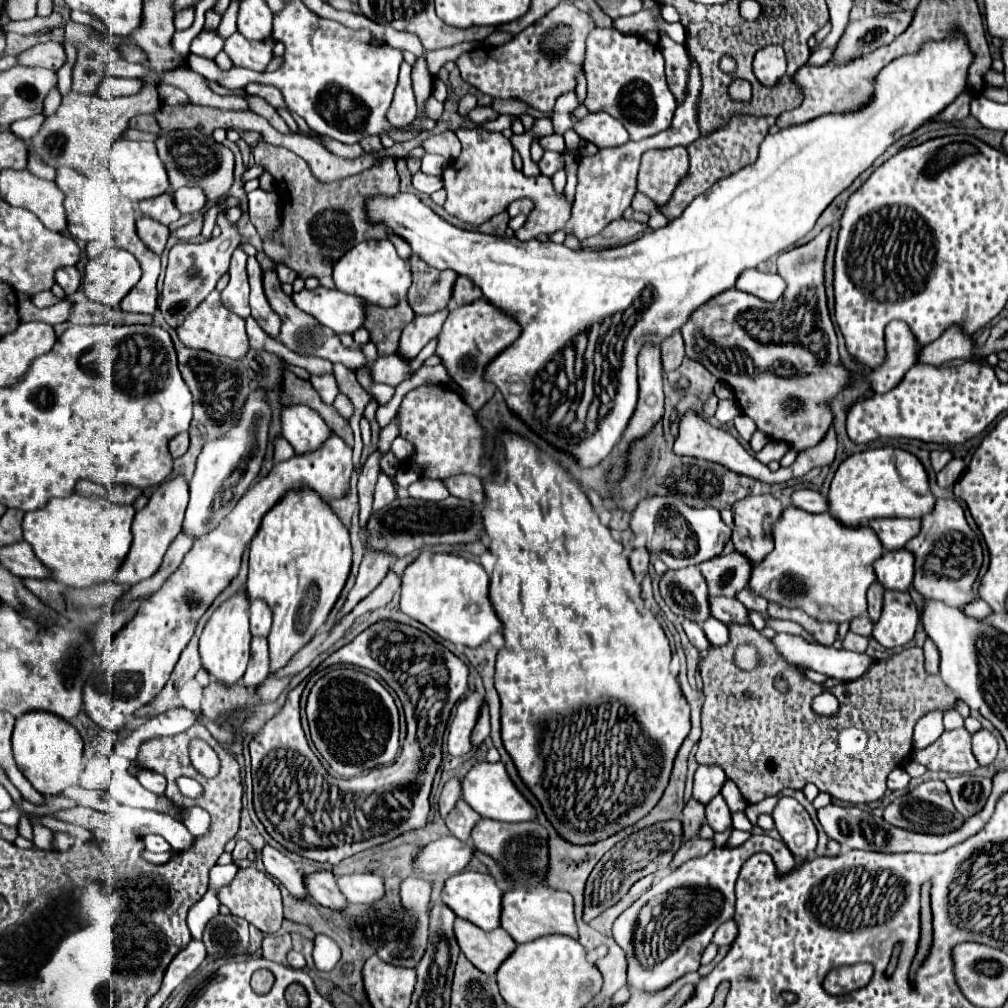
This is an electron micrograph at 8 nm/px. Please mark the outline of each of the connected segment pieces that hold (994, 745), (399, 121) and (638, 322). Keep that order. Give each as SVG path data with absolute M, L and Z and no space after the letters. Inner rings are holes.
M988 729L976 731L972 735L972 753L976 755L976 759L978 759L978 763L982 767L990 765L996 759L996 753L998 753L998 741L996 741L996 737Z
M404 63L400 67L400 79L398 79L394 99L392 99L392 105L390 105L390 111L388 111L390 123L398 125L398 127L412 123L416 119L416 113L418 113L416 97L414 97L414 91L412 91L410 71L412 71L412 67L408 63Z
M964 37L932 41L930 45L924 45L916 55L898 57L898 61L886 65L886 69L882 69L882 73L876 77L874 95L870 103L858 113L848 113L842 117L826 115L806 125L780 129L776 135L768 135L762 141L760 157L754 165L748 165L740 173L716 181L706 193L694 199L678 219L670 221L666 227L646 233L638 241L632 241L630 245L622 245L618 249L572 251L552 241L520 241L516 237L496 237L478 231L466 231L438 217L428 205L424 205L416 195L410 193L366 197L366 217L370 225L384 223L388 233L408 241L412 251L430 267L452 269L458 275L468 277L476 287L482 289L484 297L496 309L502 309L502 313L518 321L518 325L522 327L520 337L488 365L486 379L502 391L508 409L518 415L540 439L572 455L582 469L592 469L608 457L608 453L620 441L634 413L638 401L637 358L642 345L650 343L660 347L662 341L668 339L674 331L678 331L698 307L702 307L712 297L732 289L742 271L758 267L762 261L802 239L814 227L822 211L834 201L834 197L848 189L856 181L856 177L876 161L876 157L880 157L900 137L906 137L920 125L928 123L962 93L962 89L966 87L966 69L970 67L972 57L974 55L970 55ZM614 315L622 315L622 321L626 321L628 329L622 345L620 367L616 372L616 397L612 399L612 407L598 423L596 431L590 437L582 437L576 441L568 425L564 423L566 415L570 413L570 403L574 403L570 391L576 391L574 379L570 381L570 377L566 375L564 355L566 349L572 347L574 337L578 337L582 331L590 329L596 323L604 323L608 317Z

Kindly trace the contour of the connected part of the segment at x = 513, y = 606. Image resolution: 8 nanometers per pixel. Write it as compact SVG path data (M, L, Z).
M500 433L496 471L486 485L486 499L488 501L482 511L484 531L490 541L490 551L498 557L490 579L490 601L504 627L504 647L496 655L496 691L500 695L502 743L512 757L520 779L540 801L542 811L556 833L572 845L592 845L638 823L650 813L650 809L654 809L654 805L658 805L668 785L674 757L690 733L690 705L680 691L678 679L670 673L668 637L640 597L640 585L634 583L628 557L622 553L622 543L616 541L610 529L600 523L580 485L554 459L538 451L538 447L524 437Z

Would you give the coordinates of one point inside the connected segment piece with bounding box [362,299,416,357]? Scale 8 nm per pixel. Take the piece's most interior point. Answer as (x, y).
(384, 325)

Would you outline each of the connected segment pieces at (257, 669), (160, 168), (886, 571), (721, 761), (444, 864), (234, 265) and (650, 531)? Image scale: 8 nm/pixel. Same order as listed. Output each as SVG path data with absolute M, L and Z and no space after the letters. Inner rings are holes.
M262 637L252 639L250 663L248 663L248 669L242 677L246 689L258 689L266 681L268 663L270 663L270 659L268 659L268 641L262 641Z
M128 139L116 141L108 155L108 169L114 177L114 181L118 183L122 195L126 195L132 203L152 199L152 197L158 197L158 195L164 195L170 191L170 181L168 181L164 163L160 161L160 157L156 153L154 143L128 141Z
M906 547L892 551L884 549L882 557L874 561L874 573L884 589L908 591L914 577L914 555Z
M728 623L728 633L730 633L730 641L728 641L726 645L722 645L722 647L712 645L712 647L708 647L706 651L700 651L698 669L700 669L702 683L704 683L704 685L702 685L702 691L704 691L706 701L704 701L704 707L702 707L702 737L700 737L700 741L698 741L696 761L698 761L700 765L720 765L720 767L724 769L726 777L738 785L742 797L744 797L748 803L758 803L758 801L762 801L764 797L778 795L778 793L784 791L784 789L804 789L806 783L814 783L822 793L828 793L832 799L838 799L838 801L842 801L842 803L860 805L860 803L878 801L878 799L884 795L884 791L886 791L886 777L888 777L888 773L890 773L894 767L900 767L902 759L912 753L912 731L914 731L916 721L918 721L924 713L928 713L930 709L942 709L942 711L952 709L952 707L954 707L954 701L956 701L954 691L944 685L944 681L940 679L940 675L928 675L928 673L924 671L924 653L922 653L922 649L920 649L920 647L912 647L912 649L904 649L902 653L894 655L894 657L888 659L888 661L874 661L872 667L870 667L870 671L868 671L864 677L860 677L860 679L856 679L856 681L848 681L848 683L838 685L838 687L832 687L830 691L832 691L832 695L838 697L838 701L840 701L840 711L838 711L838 715L834 717L834 721L830 721L830 717L828 717L828 719L822 719L822 717L818 717L818 715L812 711L812 699L814 699L814 695L822 693L822 691L828 691L826 685L820 685L820 683L814 683L814 681L804 679L804 673L802 673L804 669L802 669L802 667L788 667L788 661L776 651L774 643L772 643L768 637L764 637L762 633L750 629L748 625ZM738 643L752 643L752 645L756 645L756 647L760 649L760 653L762 653L762 657L764 657L764 663L762 663L762 667L760 667L758 671L744 673L744 671L740 671L740 669L734 665L732 657L734 657L734 647L736 647ZM776 675L782 675L782 677L788 681L788 685L790 685L788 693L778 693L778 691L774 689L774 677L776 677Z
M456 837L438 839L414 857L414 867L426 875L454 875L466 869L474 855L474 845Z
M242 245L232 253L230 259L230 283L228 287L222 291L222 303L234 311L240 317L250 317L250 305L248 305L248 277L246 277L246 259L248 255L242 251Z
M652 495L642 499L630 517L630 529L634 535L640 535L646 541L646 547L650 543L650 551L658 555L670 569L690 567L718 557L732 533L732 529L720 519L718 509L688 507L676 495Z

